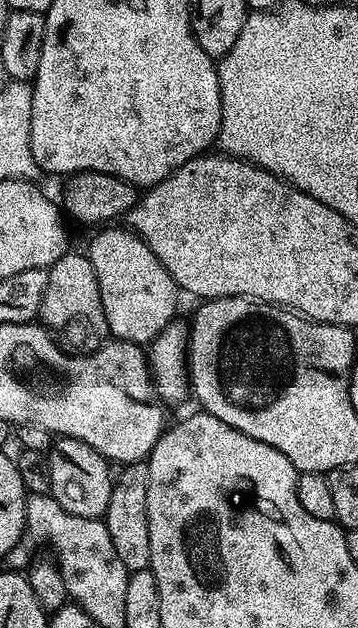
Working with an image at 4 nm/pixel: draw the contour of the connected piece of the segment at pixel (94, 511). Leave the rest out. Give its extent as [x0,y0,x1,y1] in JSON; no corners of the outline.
[47,436,115,519]

